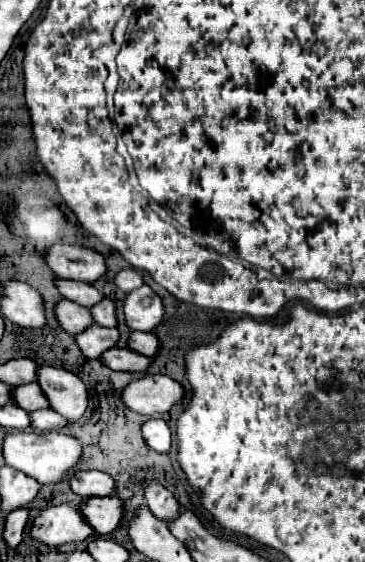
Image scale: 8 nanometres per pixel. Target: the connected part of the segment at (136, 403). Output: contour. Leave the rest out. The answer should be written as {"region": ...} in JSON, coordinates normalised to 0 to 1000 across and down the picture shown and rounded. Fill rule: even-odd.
{"region":[[[400,665],[395,673],[356,680],[334,701],[334,712],[362,733],[422,744],[460,737],[471,722],[504,712],[504,701],[504,687],[466,669]]]}

